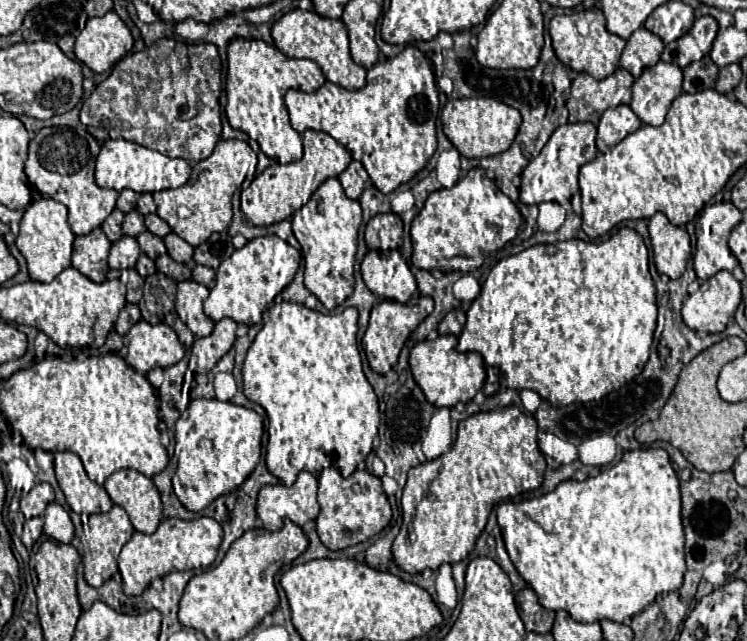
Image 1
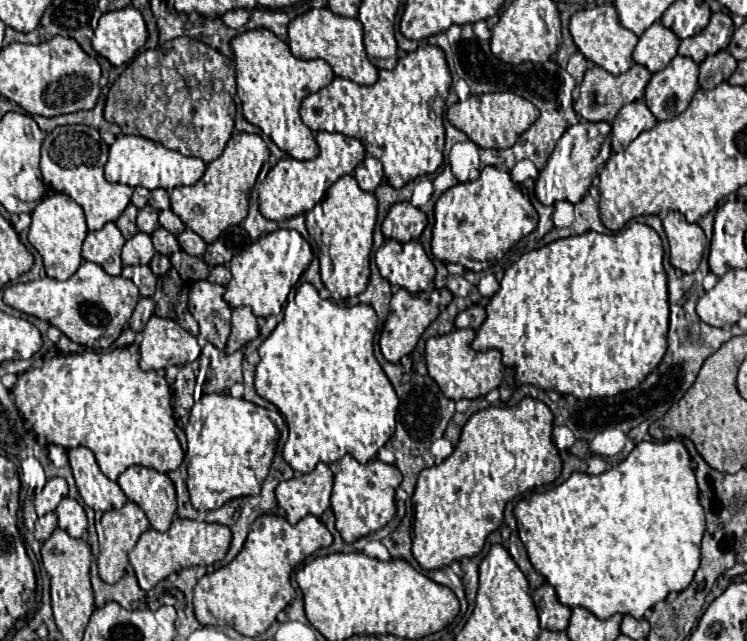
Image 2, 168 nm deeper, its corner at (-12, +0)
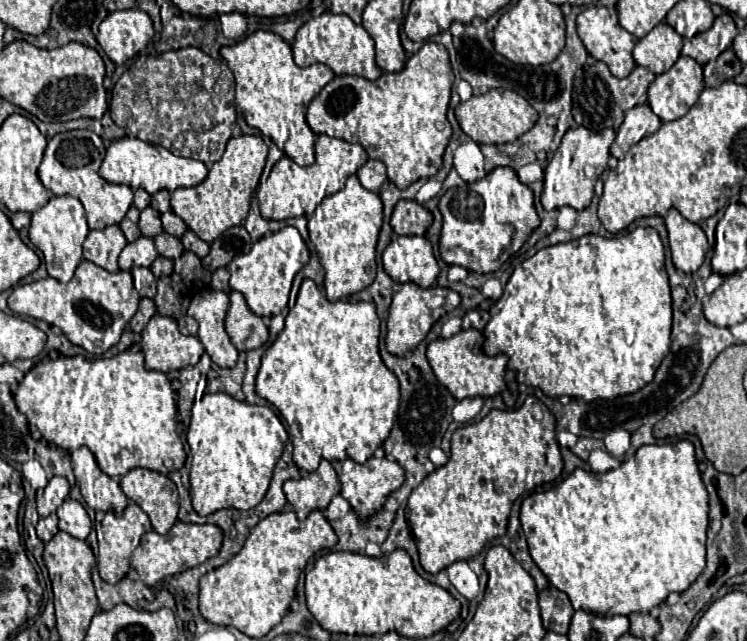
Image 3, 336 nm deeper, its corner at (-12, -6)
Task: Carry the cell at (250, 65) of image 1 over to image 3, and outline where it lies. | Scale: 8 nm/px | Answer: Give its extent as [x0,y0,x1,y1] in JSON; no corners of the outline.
[220,32,334,166]

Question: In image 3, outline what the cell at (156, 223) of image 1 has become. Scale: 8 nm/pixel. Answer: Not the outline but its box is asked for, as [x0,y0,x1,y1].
[162,212,186,238]

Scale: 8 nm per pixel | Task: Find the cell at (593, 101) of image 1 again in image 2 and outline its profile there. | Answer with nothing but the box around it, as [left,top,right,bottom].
[574,64,652,122]

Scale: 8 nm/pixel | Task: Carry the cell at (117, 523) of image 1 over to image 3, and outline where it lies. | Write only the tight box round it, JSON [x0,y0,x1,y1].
[96,502,152,584]

